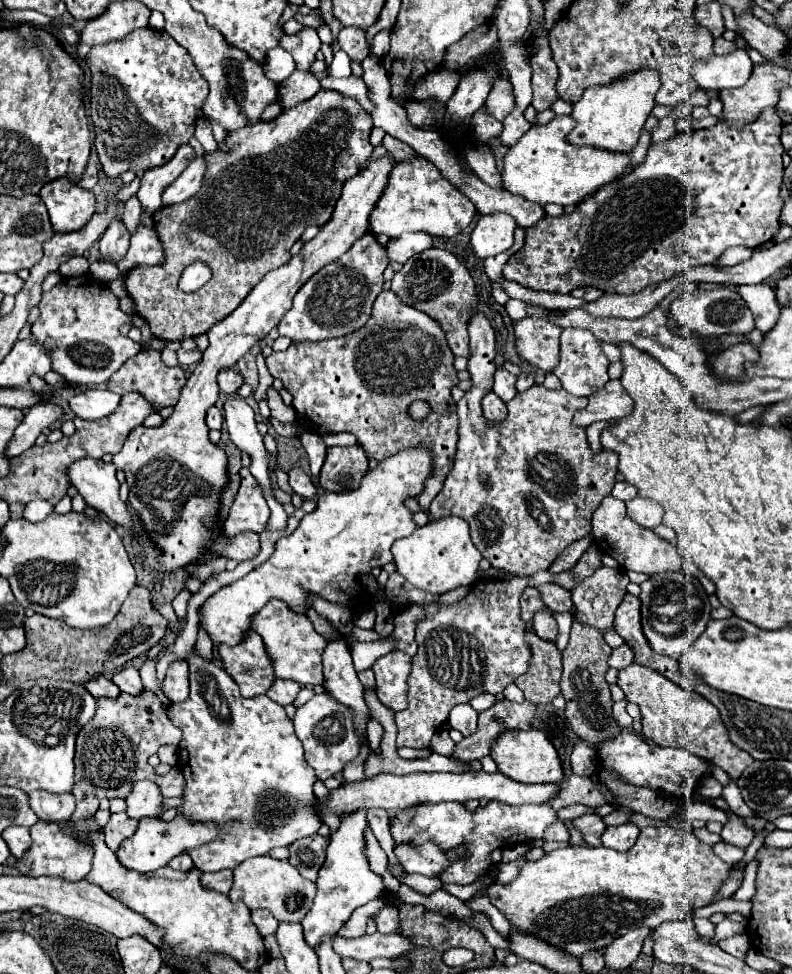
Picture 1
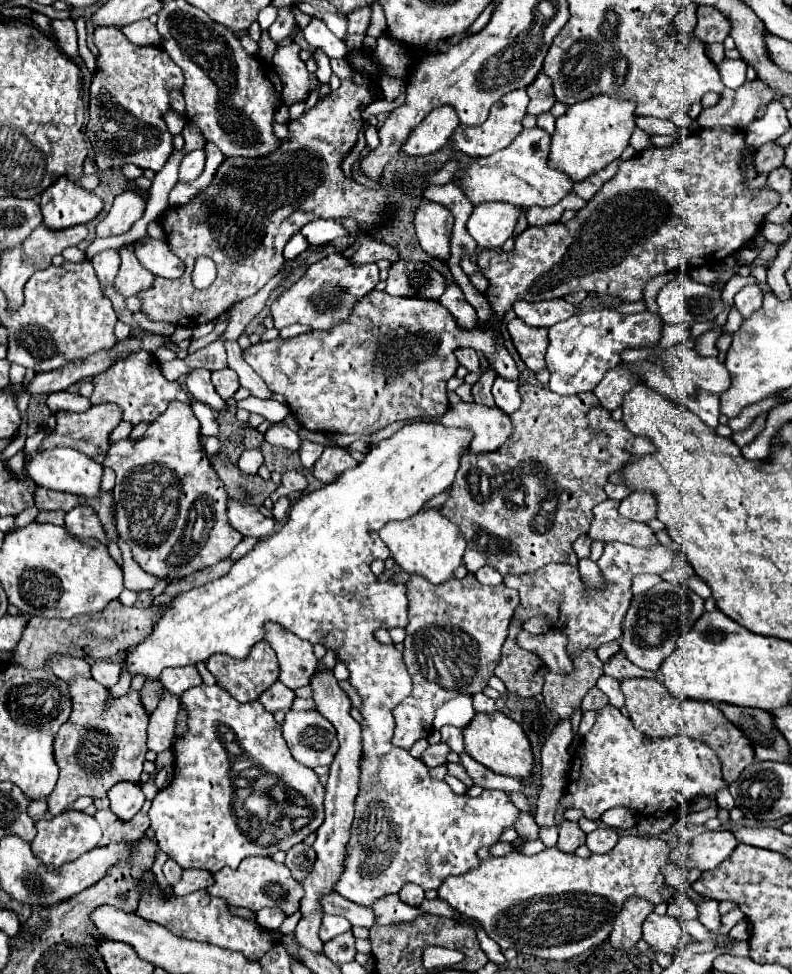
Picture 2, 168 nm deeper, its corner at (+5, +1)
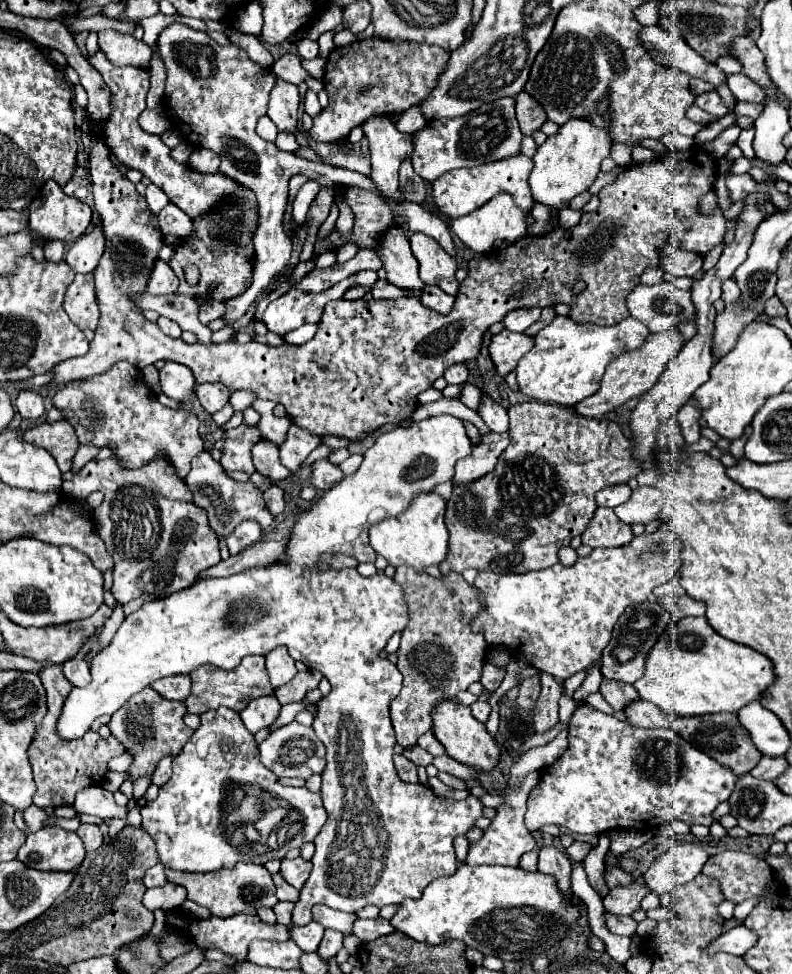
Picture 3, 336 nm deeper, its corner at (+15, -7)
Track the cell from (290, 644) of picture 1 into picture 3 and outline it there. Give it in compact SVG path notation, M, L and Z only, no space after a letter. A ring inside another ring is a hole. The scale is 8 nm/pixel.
M279 646L279 648L271 650L265 656L265 660L267 660L267 670L269 670L269 676L271 676L273 688L279 688L281 684L287 684L297 674L295 660L289 656L285 646Z

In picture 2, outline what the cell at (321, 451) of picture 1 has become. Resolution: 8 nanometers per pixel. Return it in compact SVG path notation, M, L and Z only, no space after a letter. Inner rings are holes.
M301 440L299 456L301 456L301 464L305 468L313 468L313 464L321 456L321 452L323 452L323 444L317 444L317 442L311 442L311 440Z

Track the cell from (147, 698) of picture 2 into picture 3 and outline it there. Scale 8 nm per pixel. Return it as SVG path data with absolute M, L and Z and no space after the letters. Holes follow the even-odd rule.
M147 686L145 690L129 698L129 702L125 702L125 706L111 716L111 720L107 722L111 734L125 746L129 754L133 754L133 764L127 770L131 782L135 782L141 776L151 778L159 760L165 756L177 756L185 742L191 738L193 730L183 724L183 716L187 714L183 704L185 702L165 700L153 688Z

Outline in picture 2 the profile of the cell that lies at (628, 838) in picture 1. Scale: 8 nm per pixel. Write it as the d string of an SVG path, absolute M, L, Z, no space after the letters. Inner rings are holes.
M597 828L595 832L587 834L587 848L595 854L607 854L613 850L613 846L617 844L619 834L613 828Z

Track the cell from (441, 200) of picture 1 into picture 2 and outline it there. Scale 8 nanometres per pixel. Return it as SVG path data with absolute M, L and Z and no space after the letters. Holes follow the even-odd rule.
M421 196L419 204L415 206L413 224L415 224L421 248L433 258L447 260L451 228L453 228L451 212L443 204L431 202Z

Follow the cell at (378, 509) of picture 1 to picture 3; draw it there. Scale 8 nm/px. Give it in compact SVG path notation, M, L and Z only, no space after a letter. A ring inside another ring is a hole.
M439 414L439 416L431 416L431 418L425 418L421 422L411 422L409 426L397 426L393 428L391 432L385 432L381 434L375 444L363 454L363 462L359 466L359 470L347 478L343 478L341 482L337 482L331 490L327 490L309 510L305 510L295 526L293 526L293 532L291 532L291 540L289 540L289 562L287 564L273 564L273 566L265 566L265 568L249 568L241 574L233 574L233 576L227 576L227 578L203 578L199 580L197 584L193 584L191 588L185 588L181 592L175 592L171 594L169 598L161 598L161 600L151 600L151 602L145 602L137 612L133 612L131 616L125 618L125 622L121 624L121 628L117 630L117 634L113 636L111 644L107 648L103 648L99 654L93 656L91 664L89 664L89 670L91 670L91 682L89 686L85 688L73 688L69 692L69 698L65 698L63 702L63 710L61 710L61 718L57 720L57 736L63 738L63 740L77 740L81 738L93 724L95 718L99 716L105 716L105 714L113 714L115 710L119 710L133 694L141 692L145 686L149 686L151 682L155 682L157 678L165 678L165 676L175 676L175 674L191 674L195 668L203 666L203 664L213 664L217 668L223 668L223 670L229 670L229 668L235 668L239 666L239 662L249 656L249 654L261 654L265 656L267 652L271 652L273 648L277 646L287 646L289 654L295 658L295 660L301 660L303 664L307 664L309 668L313 670L319 670L331 684L331 694L323 696L317 704L317 712L313 714L313 730L317 734L317 738L325 744L327 748L327 754L325 754L325 770L321 772L321 800L323 800L323 806L327 810L327 822L325 826L321 828L321 832L315 836L315 852L313 852L313 858L311 858L311 864L313 864L313 870L311 870L311 876L309 880L305 882L305 886L301 888L301 894L299 894L299 902L295 904L293 908L293 922L303 926L307 924L307 916L309 916L309 910L313 904L325 904L329 908L335 908L335 910L343 910L343 912L357 912L361 908L365 908L367 904L373 904L373 906L385 906L385 904L397 904L397 902L403 902L407 898L419 898L421 896L421 890L431 884L435 878L441 878L441 876L451 876L455 870L457 870L457 864L455 864L455 850L453 850L453 838L457 834L465 834L469 828L473 828L475 820L481 816L481 802L475 798L475 796L469 796L467 800L451 800L451 798L441 798L437 794L433 794L433 790L429 786L423 786L423 784L407 784L407 782L401 782L395 768L393 768L393 746L395 746L395 732L393 732L393 726L391 726L391 718L389 718L389 704L391 700L399 694L401 690L401 682L403 682L403 676L401 672L397 670L395 664L391 664L389 660L383 660L381 658L381 650L385 648L387 640L395 634L395 632L403 632L407 622L409 622L409 614L407 614L407 602L405 602L405 596L403 596L403 590L401 586L397 586L397 582L393 578L387 578L383 572L377 572L375 576L371 578L365 578L361 576L357 570L353 568L343 568L343 570L327 570L327 572L321 572L315 568L315 562L317 562L317 556L323 554L323 552L331 552L331 554L347 554L347 556L353 556L357 558L359 562L367 562L367 560L375 560L375 552L371 552L373 548L369 546L369 536L367 536L367 528L389 518L389 516L395 516L399 512L403 512L411 500L419 494L419 492L431 492L437 484L441 482L447 482L453 478L453 468L455 468L455 462L469 456L471 454L471 440L467 436L467 430L465 430L465 424L463 420L451 416L451 414ZM347 762L361 762L361 768L359 772L349 772L347 774ZM375 810L377 810L377 816L381 820L381 828L383 830L375 830Z

